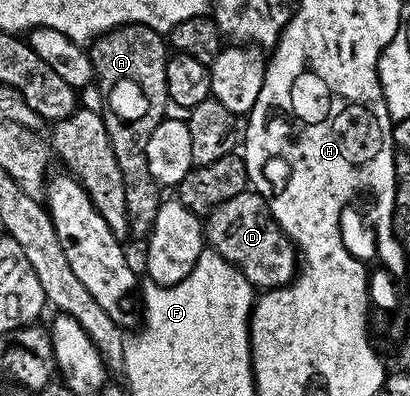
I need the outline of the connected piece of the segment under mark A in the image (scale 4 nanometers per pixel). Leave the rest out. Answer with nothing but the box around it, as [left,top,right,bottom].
[87,23,170,237]

